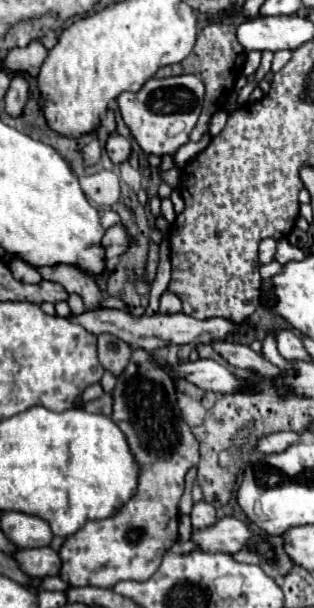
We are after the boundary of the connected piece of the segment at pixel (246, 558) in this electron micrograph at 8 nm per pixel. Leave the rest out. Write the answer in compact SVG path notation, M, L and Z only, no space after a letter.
M254 533L248 539L248 545L244 545L244 549L240 549L240 553L234 553L232 557L240 563L260 565L272 579L286 575L292 567L292 559L282 549L282 537L268 533Z

